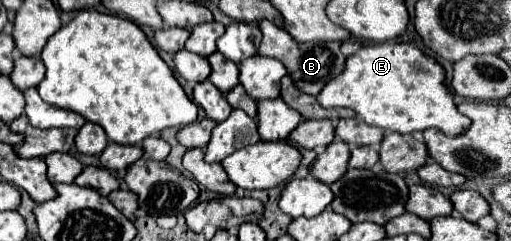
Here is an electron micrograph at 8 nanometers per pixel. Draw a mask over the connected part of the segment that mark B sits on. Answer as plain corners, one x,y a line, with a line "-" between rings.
261,20
259,22
259,28
263,32
263,40
261,40
261,46
259,46
259,54
261,56
271,56
271,58
277,58
285,64
289,76
293,78
293,84
305,92
305,94
313,94
317,96
321,92
321,88
331,80
335,78
337,74
341,74
345,70
345,56
341,54
339,50
339,42
321,42
319,44
299,44
295,42
285,30
277,28
273,22
269,20

